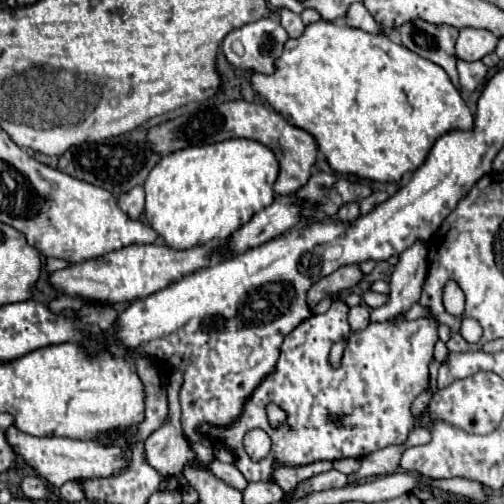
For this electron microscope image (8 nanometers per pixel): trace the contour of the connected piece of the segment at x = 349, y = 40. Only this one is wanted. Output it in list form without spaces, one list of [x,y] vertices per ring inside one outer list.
[[[328,21],[310,23],[300,39],[288,39],[282,57],[276,61],[276,73],[252,73],[250,83],[290,125],[314,137],[334,171],[370,181],[400,181],[402,175],[416,171],[424,163],[438,137],[448,131],[470,131],[474,127],[466,101],[440,65],[390,41],[386,35],[372,35]]]

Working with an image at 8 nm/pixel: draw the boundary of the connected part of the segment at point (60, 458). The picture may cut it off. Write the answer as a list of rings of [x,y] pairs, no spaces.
[[[8,427],[4,431],[8,445],[12,451],[22,457],[22,461],[34,469],[38,477],[42,477],[48,487],[60,487],[66,481],[80,481],[80,479],[94,479],[94,477],[110,477],[126,469],[128,455],[116,445],[102,445],[92,439],[68,439],[68,437],[32,437],[16,427]]]

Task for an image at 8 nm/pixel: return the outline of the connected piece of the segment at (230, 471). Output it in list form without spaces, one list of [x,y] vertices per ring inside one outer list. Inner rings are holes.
[[[214,459],[214,461],[210,463],[210,469],[212,469],[212,473],[214,473],[216,477],[220,477],[224,483],[228,483],[230,487],[234,487],[234,489],[238,489],[238,491],[244,491],[246,485],[248,485],[248,481],[244,479],[244,475],[242,475],[234,465],[220,463],[218,459]]]

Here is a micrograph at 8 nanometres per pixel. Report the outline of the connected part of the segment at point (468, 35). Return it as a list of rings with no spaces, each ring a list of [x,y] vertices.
[[[466,27],[466,29],[460,29],[458,41],[456,41],[456,55],[458,59],[472,63],[472,61],[480,61],[488,53],[494,53],[496,45],[498,45],[498,39],[490,31]]]

